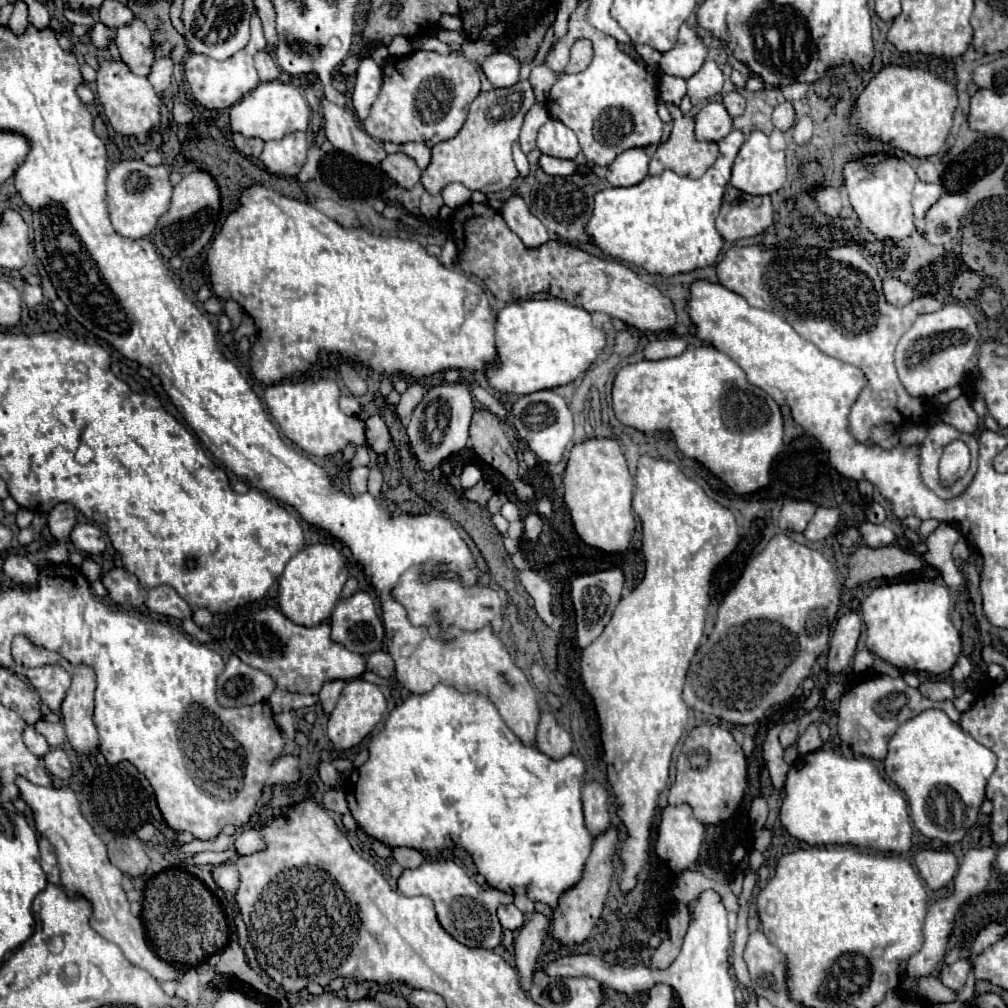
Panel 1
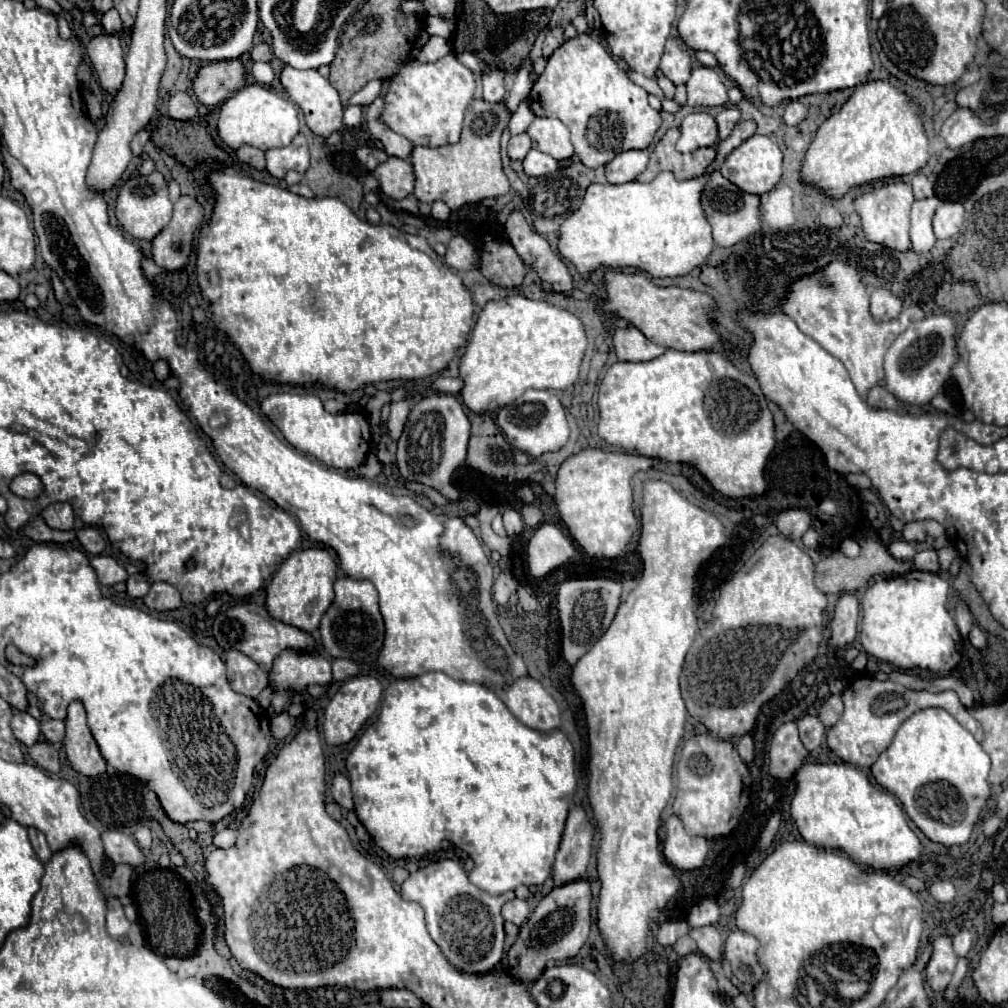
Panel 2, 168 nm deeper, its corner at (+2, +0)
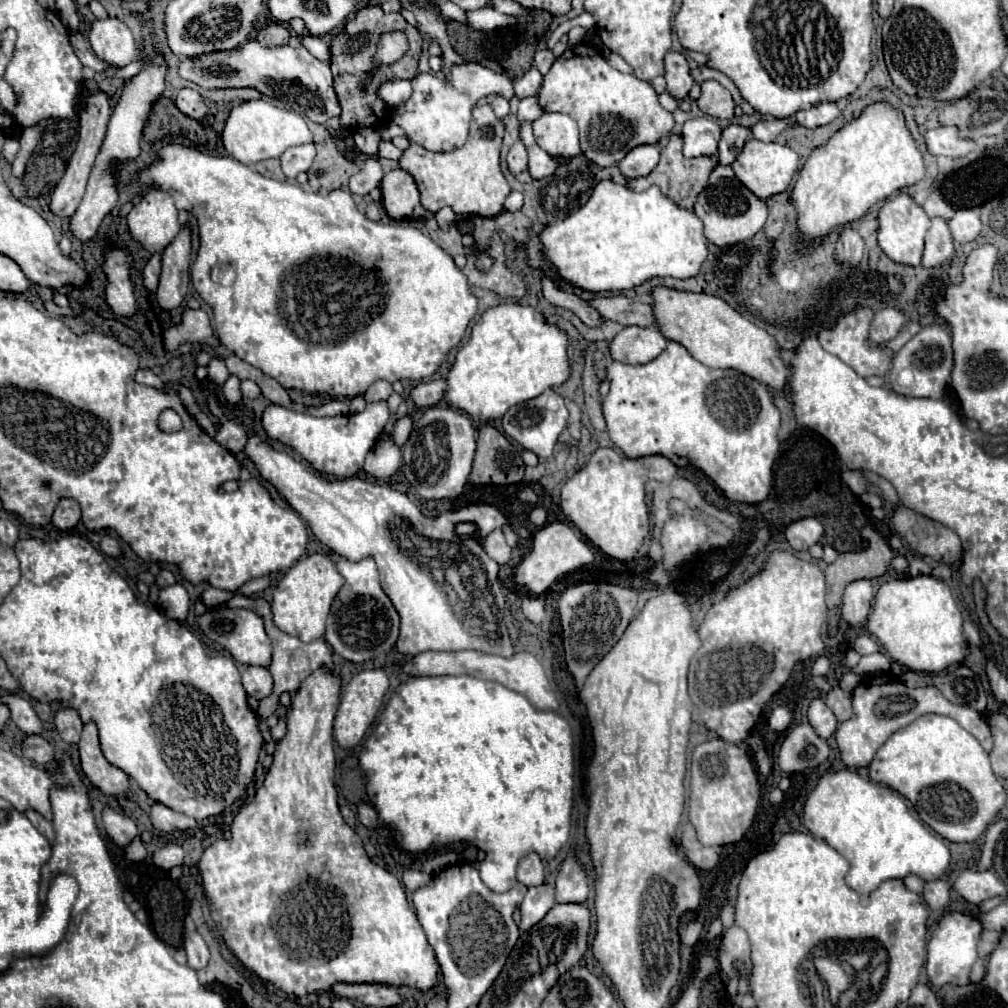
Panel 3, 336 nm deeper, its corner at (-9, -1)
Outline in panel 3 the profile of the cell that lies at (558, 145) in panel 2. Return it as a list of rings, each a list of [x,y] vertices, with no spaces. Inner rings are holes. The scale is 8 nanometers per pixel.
[[[544,112],[538,120],[534,120],[532,126],[536,144],[548,154],[574,158],[582,152],[578,142],[578,126],[570,116]]]

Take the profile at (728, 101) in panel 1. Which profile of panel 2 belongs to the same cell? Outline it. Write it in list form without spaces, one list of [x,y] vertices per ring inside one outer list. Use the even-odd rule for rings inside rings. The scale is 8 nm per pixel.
[[[725,107],[717,117],[717,127],[719,127],[719,139],[727,139],[733,131],[733,127],[739,123],[741,119],[741,113],[735,109],[735,107]]]

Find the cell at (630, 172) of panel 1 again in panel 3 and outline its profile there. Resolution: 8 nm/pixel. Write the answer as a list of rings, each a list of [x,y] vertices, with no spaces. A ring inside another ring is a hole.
[[[650,144],[636,146],[626,154],[626,158],[618,164],[618,168],[626,180],[648,176],[658,164],[658,154],[660,154],[658,146],[650,146]]]

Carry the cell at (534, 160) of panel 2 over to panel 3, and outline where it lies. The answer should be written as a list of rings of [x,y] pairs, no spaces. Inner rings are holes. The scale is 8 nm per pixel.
[[[520,128],[520,138],[522,142],[526,144],[528,148],[528,156],[530,156],[530,164],[528,164],[528,170],[532,174],[532,178],[546,178],[546,176],[552,176],[558,168],[556,160],[546,152],[542,150],[534,140],[532,140],[532,128]]]

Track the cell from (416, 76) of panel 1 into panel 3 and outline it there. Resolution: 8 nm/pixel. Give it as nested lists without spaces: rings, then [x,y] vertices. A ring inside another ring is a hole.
[[[464,62],[452,64],[448,76],[434,76],[432,72],[422,72],[412,80],[412,96],[402,106],[394,108],[392,120],[420,146],[434,152],[452,152],[460,148],[468,138],[468,126],[472,118],[472,108],[480,98],[488,94],[500,94],[510,100],[514,94],[510,78],[496,74],[480,64]]]

